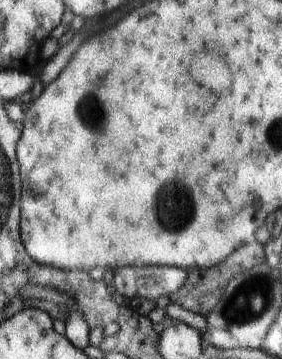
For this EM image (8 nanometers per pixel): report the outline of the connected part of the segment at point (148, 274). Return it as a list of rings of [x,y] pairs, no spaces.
[[[124,266],[114,271],[114,287],[125,300],[141,296],[149,300],[157,301],[160,296],[170,296],[177,292],[186,281],[186,269],[169,266]]]

